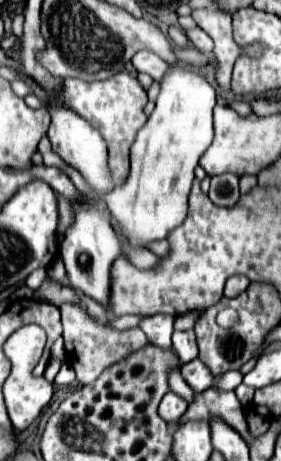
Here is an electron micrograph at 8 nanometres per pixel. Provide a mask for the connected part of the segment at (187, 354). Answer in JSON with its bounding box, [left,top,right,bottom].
[173,330,197,362]

